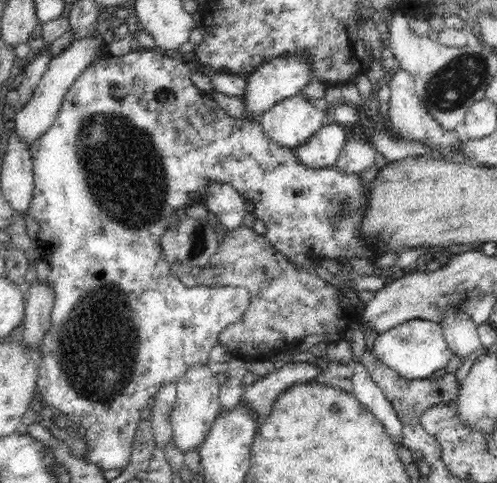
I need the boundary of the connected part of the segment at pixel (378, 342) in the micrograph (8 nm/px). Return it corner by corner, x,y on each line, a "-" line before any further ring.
411,319
378,335
372,345
382,363
409,380
426,379
437,369
445,368
453,353
449,350
440,323

